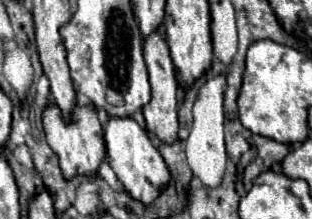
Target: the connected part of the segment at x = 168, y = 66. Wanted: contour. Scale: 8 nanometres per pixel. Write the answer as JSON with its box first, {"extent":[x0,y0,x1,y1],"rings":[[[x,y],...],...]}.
{"extent":[143,30,179,142],"rings":[[[155,30],[149,36],[145,36],[143,50],[145,50],[145,62],[147,62],[149,82],[151,82],[151,100],[149,100],[149,104],[143,106],[147,130],[153,132],[163,142],[175,142],[177,128],[179,128],[179,124],[177,124],[177,90],[179,90],[179,84],[175,80],[175,66],[171,60],[167,38],[159,30]]]}

